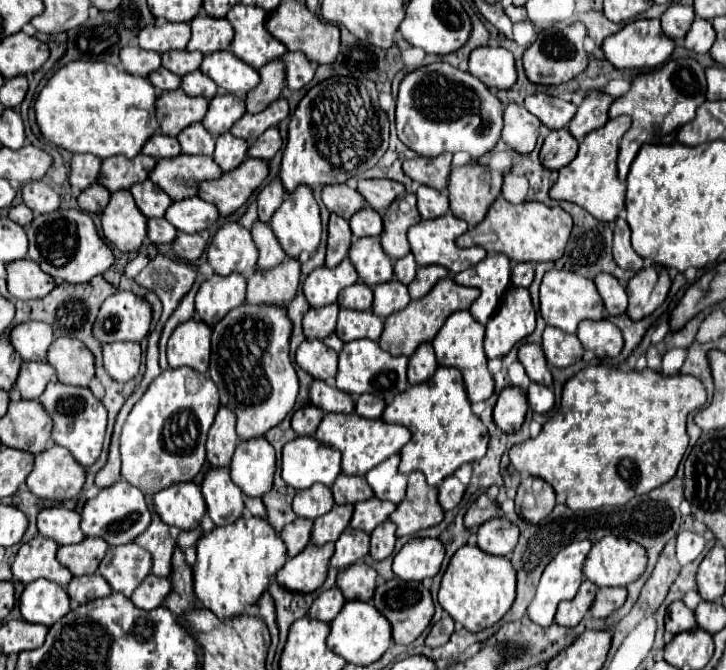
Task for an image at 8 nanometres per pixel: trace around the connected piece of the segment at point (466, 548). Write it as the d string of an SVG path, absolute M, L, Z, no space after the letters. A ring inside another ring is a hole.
M463 545L449 561L441 579L439 605L467 631L481 631L495 625L515 601L515 569L509 557L495 557L477 545Z

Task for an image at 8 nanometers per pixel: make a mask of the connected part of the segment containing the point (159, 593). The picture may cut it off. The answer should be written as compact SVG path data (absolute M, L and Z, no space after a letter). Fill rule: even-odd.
M153 573L147 575L147 579L135 589L131 595L131 601L145 611L151 611L153 607L159 607L167 595L171 593L171 579L169 577L155 577Z

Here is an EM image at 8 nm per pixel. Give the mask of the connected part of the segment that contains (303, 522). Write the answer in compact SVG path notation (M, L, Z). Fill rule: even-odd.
M297 517L293 523L289 523L283 531L281 531L281 539L285 541L287 545L287 555L289 557L295 557L299 555L309 539L311 539L311 529L313 529L313 521L311 519L303 519L303 517Z

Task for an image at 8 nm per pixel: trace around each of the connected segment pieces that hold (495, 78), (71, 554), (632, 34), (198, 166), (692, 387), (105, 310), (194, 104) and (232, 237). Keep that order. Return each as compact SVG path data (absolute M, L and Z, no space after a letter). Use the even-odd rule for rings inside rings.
M477 47L469 57L469 73L489 89L511 89L517 81L513 55L503 47Z
M87 537L79 545L59 547L57 559L63 567L67 567L73 575L91 575L97 571L103 555L109 545L99 537Z
M635 19L627 23L621 31L607 37L601 45L605 59L611 61L617 69L655 69L661 67L673 53L673 39L661 31L659 19Z
M177 155L171 159L159 159L149 179L159 185L173 201L195 197L199 183L213 181L223 175L213 157L205 155Z
M603 365L585 367L565 383L561 407L543 425L543 431L535 439L515 445L509 451L509 457L519 473L541 477L555 493L565 493L567 507L573 511L625 505L629 499L649 493L675 477L689 443L685 429L687 415L703 407L705 401L705 387L693 375L661 375L653 369L621 371Z
M129 291L107 297L93 325L93 335L101 343L141 341L151 325L151 305Z
M181 89L165 91L157 99L157 117L161 121L161 133L175 137L179 131L205 117L209 101L203 97L189 97Z
M225 223L209 245L207 261L217 275L249 275L255 269L257 255L251 233L239 223Z

